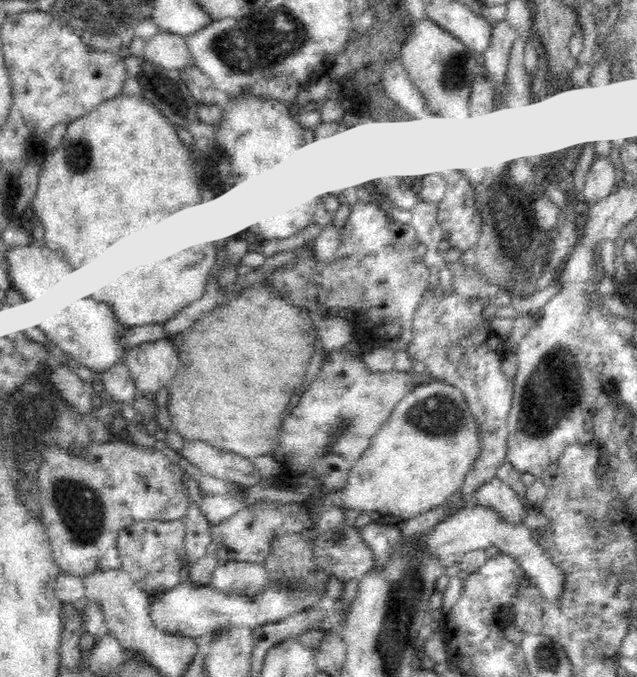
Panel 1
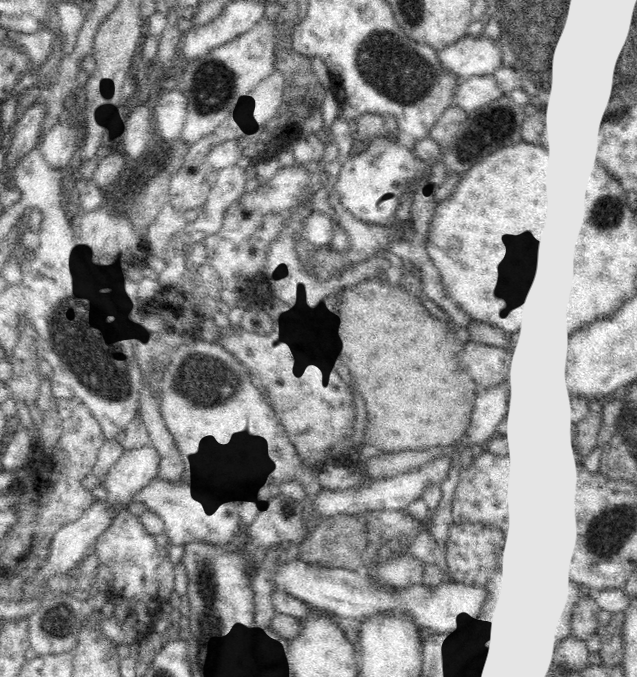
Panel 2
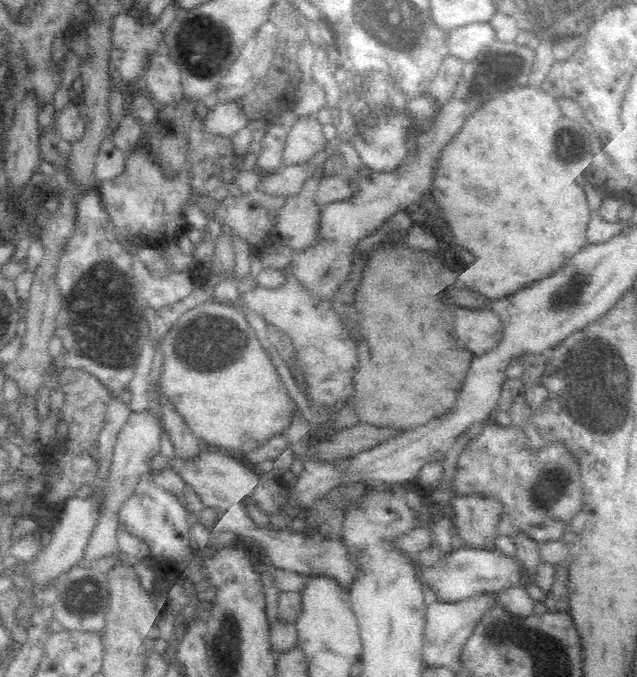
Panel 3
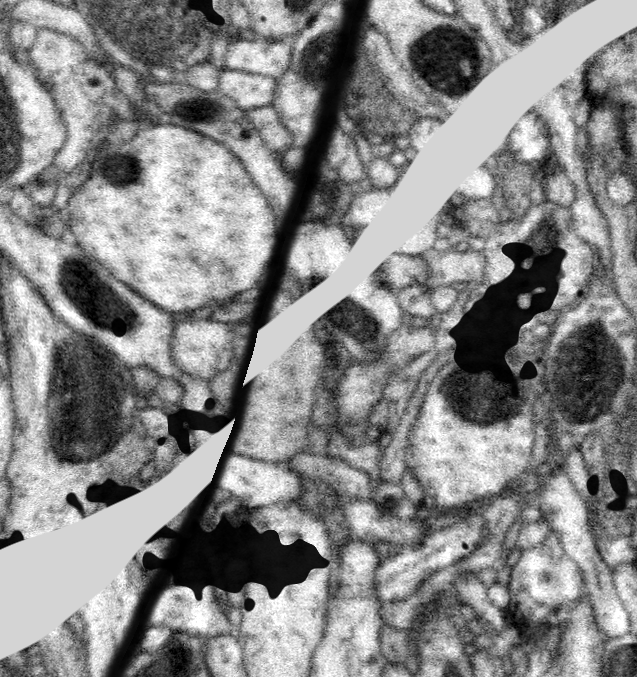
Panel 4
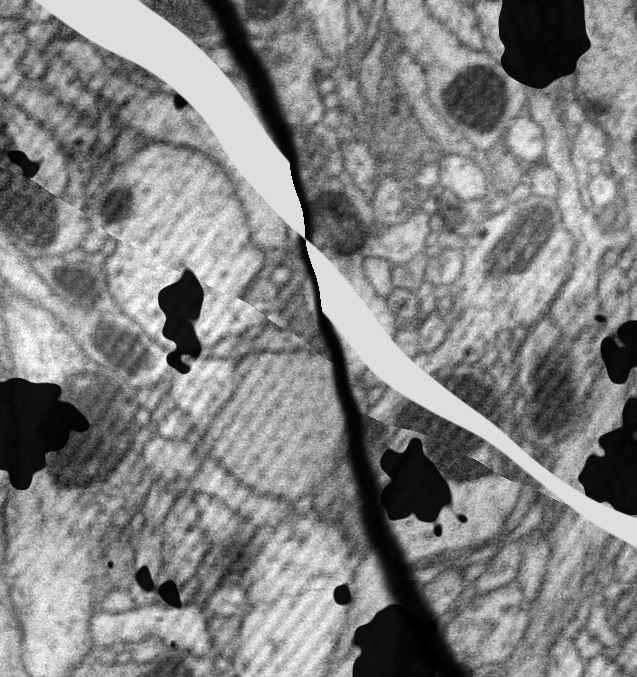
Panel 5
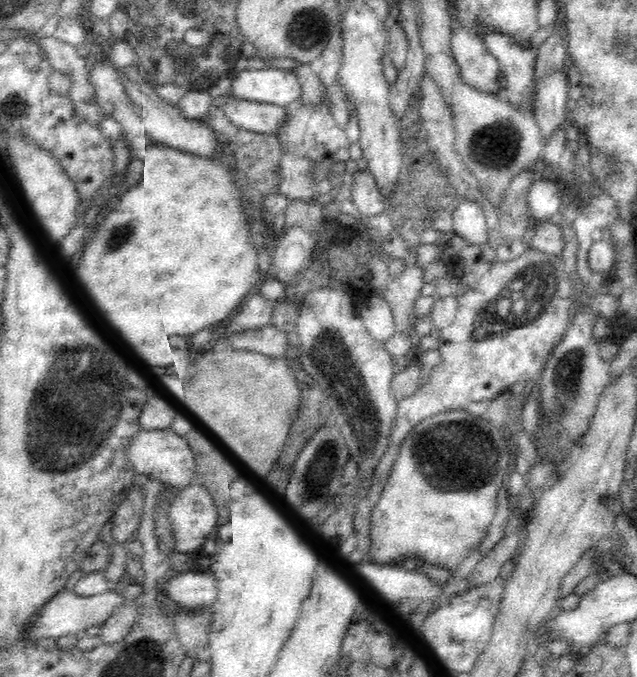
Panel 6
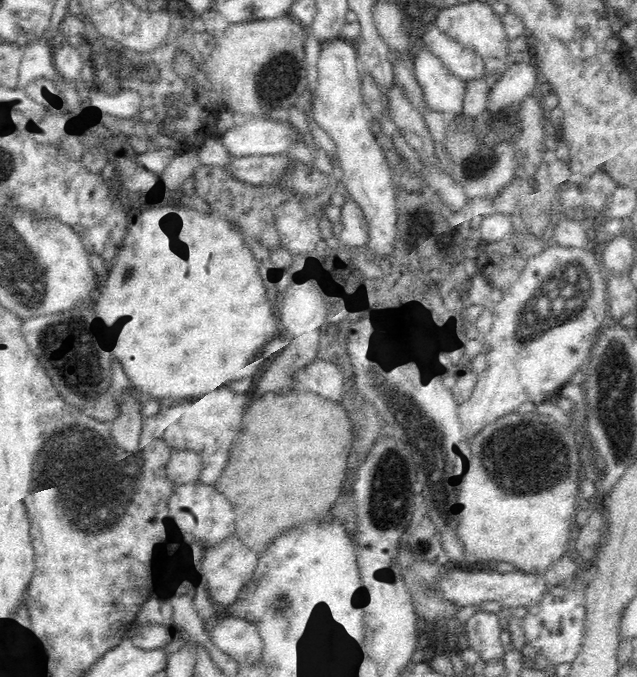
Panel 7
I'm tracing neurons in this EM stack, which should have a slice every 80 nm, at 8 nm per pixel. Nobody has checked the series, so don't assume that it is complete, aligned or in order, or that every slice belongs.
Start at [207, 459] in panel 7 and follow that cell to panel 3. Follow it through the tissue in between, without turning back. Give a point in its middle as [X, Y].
[478, 330]

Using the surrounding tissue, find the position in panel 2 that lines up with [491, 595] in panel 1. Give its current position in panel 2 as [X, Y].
[125, 559]

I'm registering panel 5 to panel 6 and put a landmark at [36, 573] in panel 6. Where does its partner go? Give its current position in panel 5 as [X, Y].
[65, 592]

